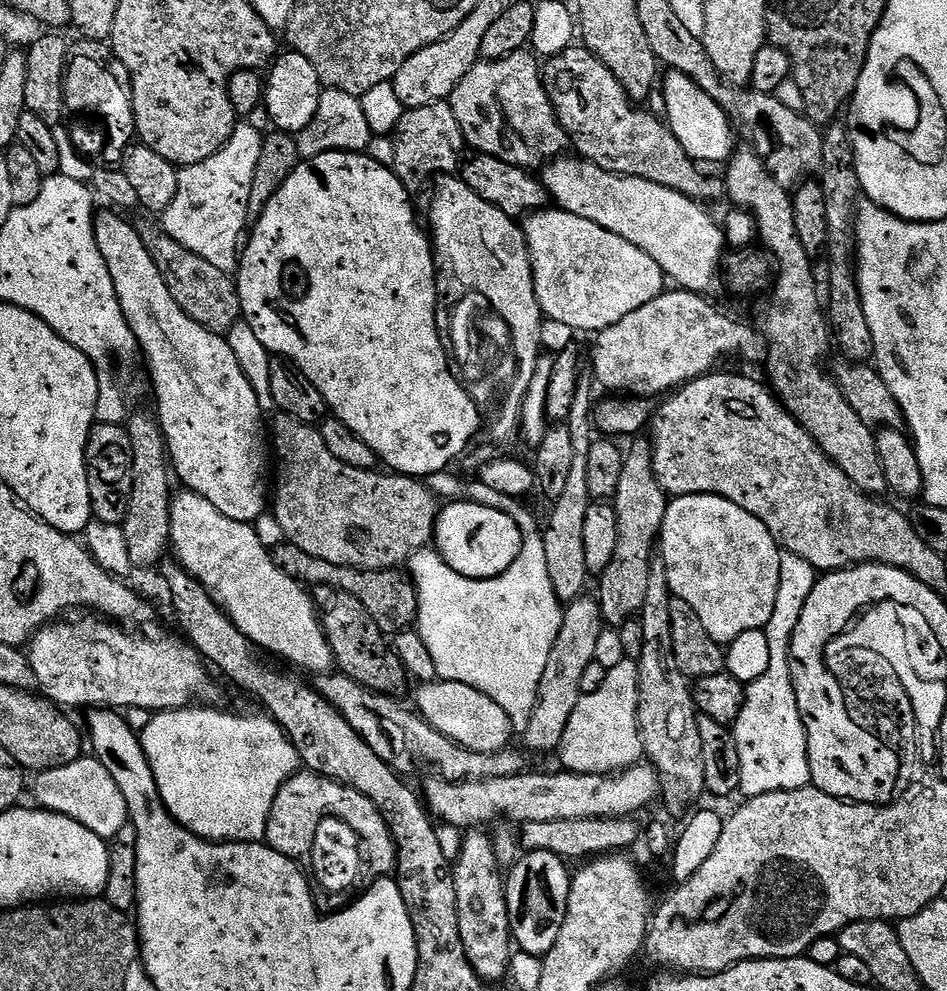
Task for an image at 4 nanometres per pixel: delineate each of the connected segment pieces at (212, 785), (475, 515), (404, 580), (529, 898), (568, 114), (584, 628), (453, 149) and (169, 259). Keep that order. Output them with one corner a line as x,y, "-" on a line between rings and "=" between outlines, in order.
202,707
157,712
139,733
162,802
183,828
203,840
263,841
278,790
301,767
296,747
267,714
239,716
=
466,501
456,503
448,502
440,509
440,515
436,517
435,547
442,559
450,565
458,574
462,574
471,580
489,580
500,576
518,558
522,550
523,534
520,532
515,520
508,517
502,510
491,509
490,506
480,506
=
280,542
277,548
271,549
271,553
272,560
281,570
305,586
333,588
346,594
354,594
354,598
358,598
358,602
362,602
362,606
370,610
374,622
378,622
385,634
407,632
417,623
420,614
420,594
416,585
403,571
367,572
361,568
334,566
334,562
314,558
314,554
306,554
306,550
298,550
298,546
287,542
=
530,852
521,855
506,876
508,917
512,938
517,949
528,956
542,958
558,942
558,930
566,918
572,889
569,865
549,852
=
573,46
562,54
547,57
542,68
544,85
548,91
550,102
556,111
556,117
566,130
575,155
581,160
589,160
594,166
602,166
607,172
617,172
619,176
637,176
650,182
658,182
658,186
666,186
670,190
678,190
678,194
688,196
697,202
708,202
716,192
716,184
707,180
700,173
701,165
688,157
686,150
678,138
674,136
667,123
654,113
647,112
644,106
637,106
624,90
624,85
614,78
614,74
604,65
590,49
=
585,594
567,605
562,618
562,630
558,630
558,638
554,642
554,650
550,650
550,658
546,658
546,670
542,673
542,682
538,686
538,698
534,706
534,714
530,714
530,722
522,734
523,747
529,753
552,752
559,749
570,723
570,716
578,706
582,690
582,678
586,675
586,666
597,663
596,651
600,648
600,635
606,632
604,616
600,613
599,599
=
448,102
407,109
396,124
394,141
394,171
409,190
422,187
427,180
432,182
445,174
455,173
462,164
460,155
466,152
462,126
458,126
458,118
454,118
454,110
=
152,220
135,221
142,242
146,242
146,250
154,258
158,270
162,270
162,278
170,286
170,294
174,294
174,302
194,318
206,330
227,334
232,327
241,323
240,295
236,289
235,279
229,273
218,270
218,266
210,266
206,258
194,254
194,250
186,250
182,242
170,238
159,223

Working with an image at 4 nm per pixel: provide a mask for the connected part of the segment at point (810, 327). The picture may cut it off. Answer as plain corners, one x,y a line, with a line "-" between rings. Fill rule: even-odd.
751,146
737,147
732,157
727,161
728,168
728,196
733,200
737,209
751,214
756,223
758,240
772,257
774,264
774,280
776,276
776,289
772,292
772,305
764,312
764,328
762,335
766,341
766,365
768,364
768,380
771,391
777,400
787,408
789,414
818,442
833,462
850,478
854,486
869,494
884,494
888,492
886,474
882,474
882,462
878,458
876,445
876,432
868,427
858,414
846,402
846,394
836,385
835,375
824,369
824,359
828,356
828,347
834,344
831,327
828,323
825,305
822,303
822,292
816,289
816,272
812,269
813,257
806,254
801,240
798,238
798,229
794,227
794,206
791,195
778,186
766,170
762,158

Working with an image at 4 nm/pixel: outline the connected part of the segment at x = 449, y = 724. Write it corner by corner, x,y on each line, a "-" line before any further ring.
440,678
435,682
421,683
417,688
420,689
416,692
415,711
466,750
501,752
513,743
514,729
507,711
502,710
494,698
486,698
486,694
474,690
474,686

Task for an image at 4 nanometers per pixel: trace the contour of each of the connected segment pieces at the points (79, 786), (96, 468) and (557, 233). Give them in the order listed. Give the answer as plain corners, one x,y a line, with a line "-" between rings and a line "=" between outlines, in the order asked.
81,758
66,766
51,768
39,773
35,780
37,800
35,803
43,811
57,812
66,818
74,818
74,822
82,822
82,826
86,826
86,830
98,834
105,842
112,840
114,834
118,834
118,830
122,830
122,826
129,823
126,798
122,798
122,790
118,790
118,782
114,782
114,778
107,772
106,766
102,766
102,762
98,762
94,758
88,758
88,760
=
99,422
93,424
84,458
88,462
88,485
93,517
101,524
123,525
130,506
132,459
134,458
127,427
124,424
=
549,206
523,217
522,227
532,259
534,290
538,294
540,308
551,323
553,320
564,328
595,334
606,326
614,326
614,322
622,322
626,314
634,314
638,306
646,306
646,302
658,298
665,291
665,274
650,254
626,242
626,238
618,238
618,234
610,234
610,230
602,230
602,226
586,222
586,218
578,218
578,214

